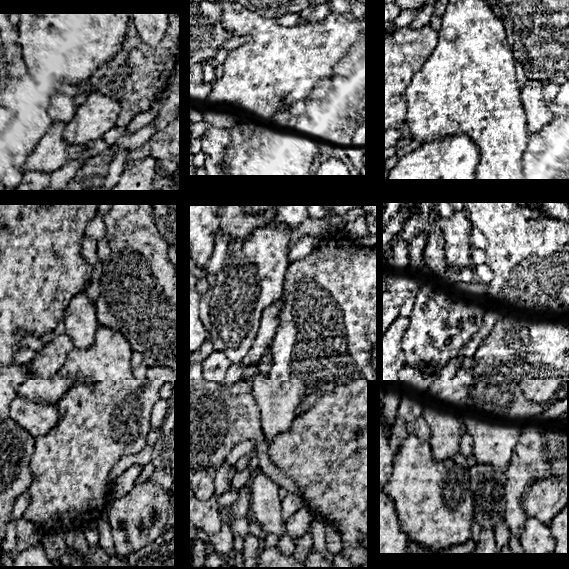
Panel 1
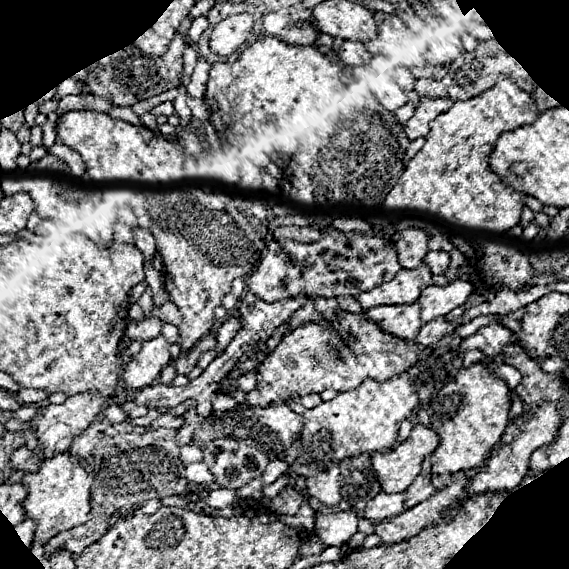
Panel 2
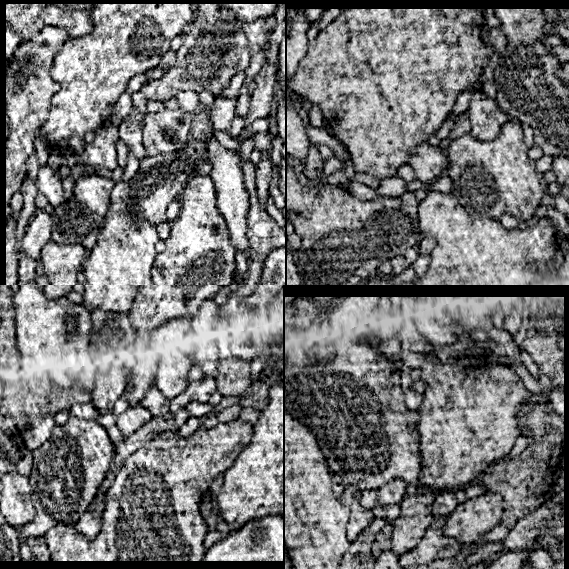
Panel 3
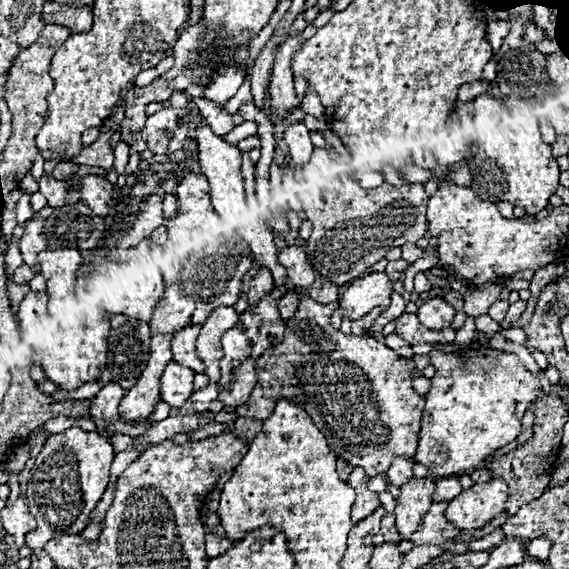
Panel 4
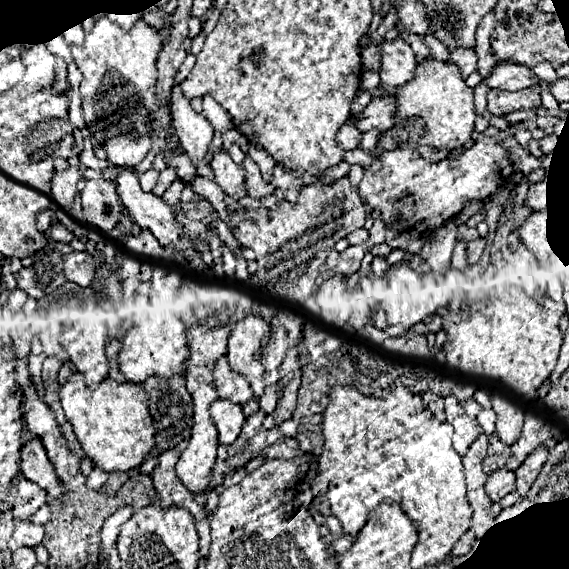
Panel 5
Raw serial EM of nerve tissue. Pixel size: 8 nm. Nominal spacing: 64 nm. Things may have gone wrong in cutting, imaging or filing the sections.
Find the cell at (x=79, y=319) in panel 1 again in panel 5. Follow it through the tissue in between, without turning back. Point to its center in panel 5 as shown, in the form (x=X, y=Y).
(x=398, y=64)

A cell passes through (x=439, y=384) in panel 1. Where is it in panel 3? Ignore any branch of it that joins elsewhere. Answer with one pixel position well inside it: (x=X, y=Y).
(x=95, y=192)

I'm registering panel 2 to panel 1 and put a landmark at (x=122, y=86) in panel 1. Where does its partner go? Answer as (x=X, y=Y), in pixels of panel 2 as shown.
(x=302, y=15)

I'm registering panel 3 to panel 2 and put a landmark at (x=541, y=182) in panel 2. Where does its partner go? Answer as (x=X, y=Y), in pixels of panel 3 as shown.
(x=235, y=546)

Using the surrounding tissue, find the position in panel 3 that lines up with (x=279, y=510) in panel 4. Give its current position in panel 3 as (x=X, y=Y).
(x=278, y=503)

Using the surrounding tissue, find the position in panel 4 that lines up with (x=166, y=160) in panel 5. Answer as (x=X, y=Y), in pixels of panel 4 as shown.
(x=248, y=114)

